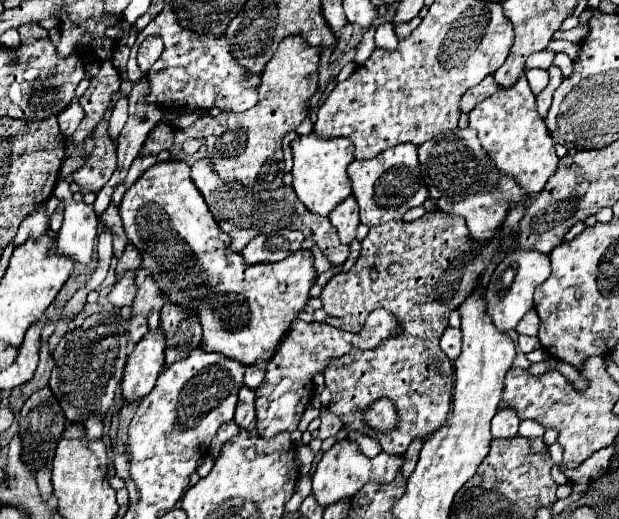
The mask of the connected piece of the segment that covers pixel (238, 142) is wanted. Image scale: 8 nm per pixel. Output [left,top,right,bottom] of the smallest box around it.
[207,37,321,189]

